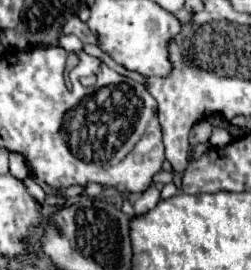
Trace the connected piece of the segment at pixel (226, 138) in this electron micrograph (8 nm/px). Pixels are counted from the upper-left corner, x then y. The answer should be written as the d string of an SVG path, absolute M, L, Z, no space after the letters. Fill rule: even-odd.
M216 127L213 129L209 143L211 146L216 148L221 148L226 144L230 143L233 140L233 137L230 133L221 127Z

